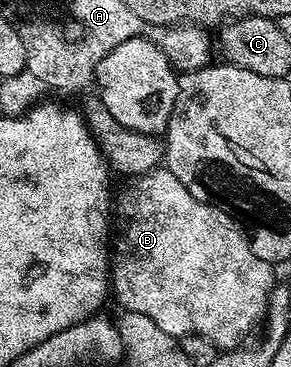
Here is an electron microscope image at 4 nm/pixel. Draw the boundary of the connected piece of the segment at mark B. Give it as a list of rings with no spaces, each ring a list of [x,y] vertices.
[[[162,166],[155,169],[154,172],[132,177],[126,184],[129,185],[118,196],[117,193],[115,196],[115,235],[111,240],[111,292],[114,297],[117,295],[118,302],[122,304],[120,307],[126,312],[147,315],[159,326],[160,330],[165,330],[167,334],[176,338],[203,336],[206,340],[211,341],[218,350],[238,347],[246,339],[244,336],[257,323],[258,327],[265,320],[265,311],[269,308],[269,292],[275,286],[274,265],[263,262],[263,258],[255,258],[246,233],[244,236],[233,221],[228,220],[225,216],[220,216],[220,214],[225,214],[218,211],[214,205],[199,203],[187,190],[187,186],[183,186],[183,182],[179,182],[179,178],[175,178],[175,174],[171,174],[168,168]]]

